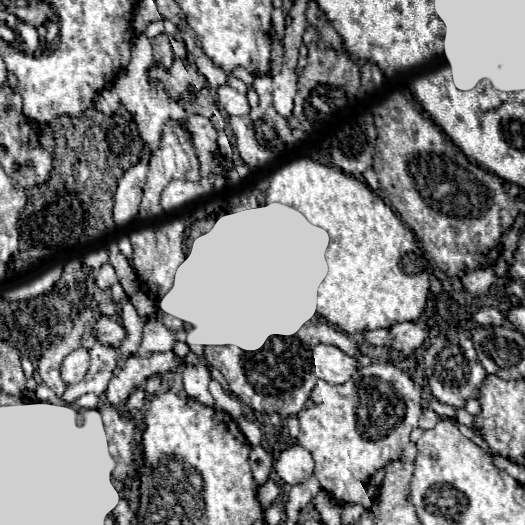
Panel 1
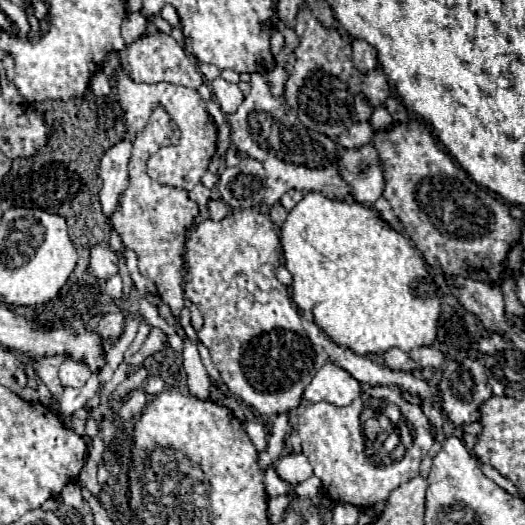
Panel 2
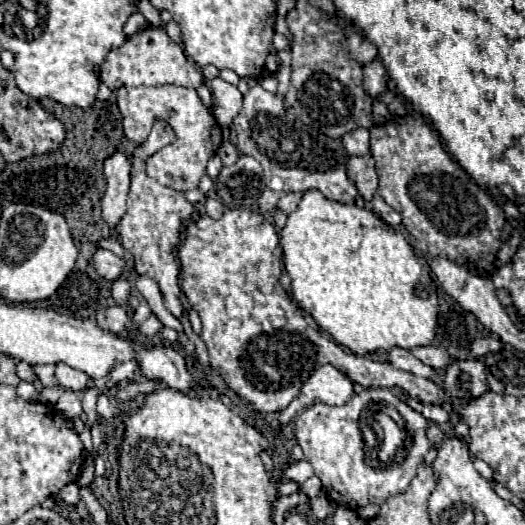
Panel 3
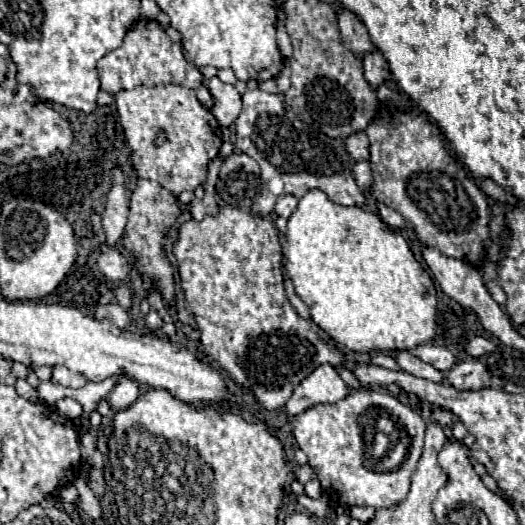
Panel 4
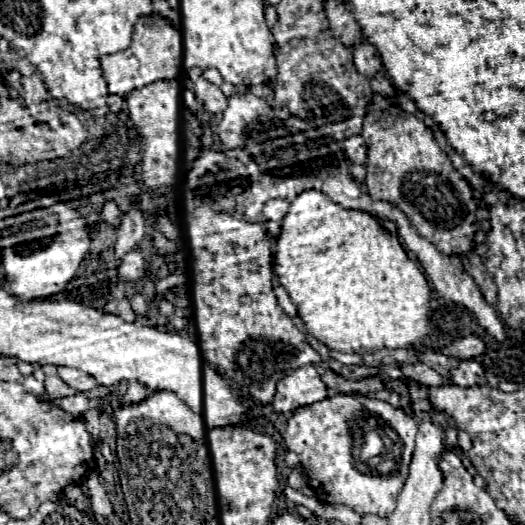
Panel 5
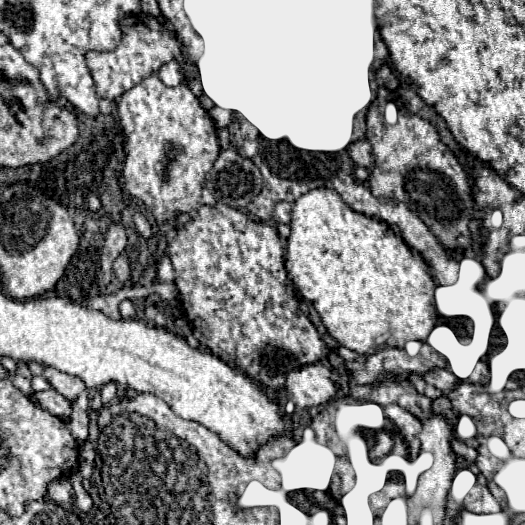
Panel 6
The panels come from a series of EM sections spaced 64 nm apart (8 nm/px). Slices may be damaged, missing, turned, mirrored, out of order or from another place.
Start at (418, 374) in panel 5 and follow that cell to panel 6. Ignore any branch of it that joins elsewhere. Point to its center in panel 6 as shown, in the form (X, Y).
(446, 382)

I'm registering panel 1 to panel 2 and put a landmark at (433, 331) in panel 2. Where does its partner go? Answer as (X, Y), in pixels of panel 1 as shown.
(422, 306)

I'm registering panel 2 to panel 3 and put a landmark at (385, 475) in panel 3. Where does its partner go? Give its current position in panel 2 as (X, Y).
(385, 475)

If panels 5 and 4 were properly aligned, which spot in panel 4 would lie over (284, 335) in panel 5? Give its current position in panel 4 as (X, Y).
(300, 334)

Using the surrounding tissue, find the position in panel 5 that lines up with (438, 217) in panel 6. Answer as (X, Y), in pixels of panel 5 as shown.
(434, 217)

